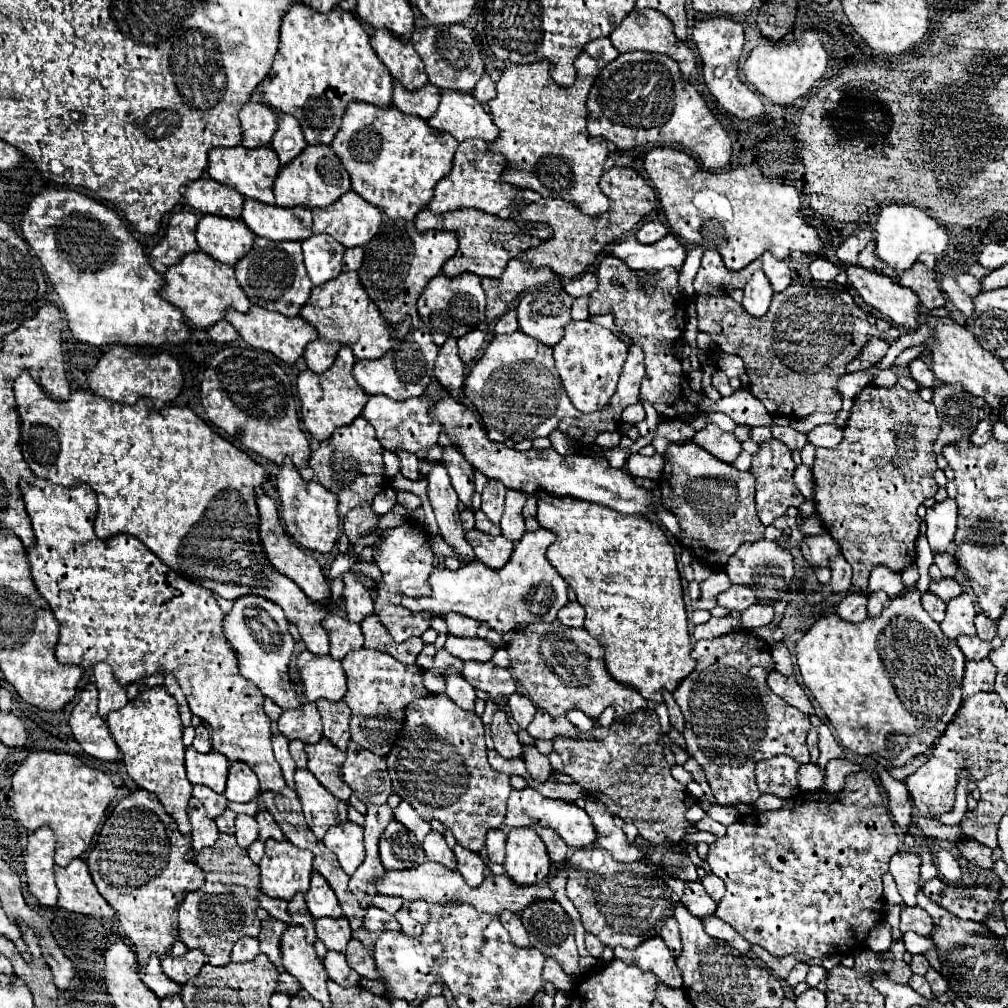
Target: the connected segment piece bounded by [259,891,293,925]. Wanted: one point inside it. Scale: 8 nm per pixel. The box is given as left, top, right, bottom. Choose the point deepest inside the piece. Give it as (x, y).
(277, 908)

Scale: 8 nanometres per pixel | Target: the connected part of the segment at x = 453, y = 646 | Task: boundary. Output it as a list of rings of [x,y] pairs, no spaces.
[[[453,635],[447,637],[445,649],[453,657],[459,657],[463,661],[467,661],[467,659],[489,661],[491,655],[493,655],[493,651],[495,651],[485,639],[479,639],[479,637],[477,639],[461,639],[461,637],[453,637]]]

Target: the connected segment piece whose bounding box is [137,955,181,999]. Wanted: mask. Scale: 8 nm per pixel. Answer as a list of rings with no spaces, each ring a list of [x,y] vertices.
[[[151,955],[149,963],[145,967],[137,969],[139,979],[161,999],[167,995],[175,995],[181,991],[181,985],[177,985],[171,977],[167,977],[161,969],[161,959],[159,955]]]

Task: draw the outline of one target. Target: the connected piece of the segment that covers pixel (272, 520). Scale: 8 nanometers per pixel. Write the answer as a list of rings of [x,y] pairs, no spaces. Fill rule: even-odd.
[[[257,495],[257,509],[259,509],[259,537],[261,537],[261,545],[263,545],[263,553],[265,557],[269,559],[269,563],[285,577],[289,577],[291,581],[295,581],[301,591],[313,601],[313,603],[319,603],[319,601],[325,601],[329,599],[331,595],[331,589],[329,589],[329,583],[325,581],[323,573],[321,573],[321,565],[311,557],[307,555],[299,545],[295,545],[291,541],[291,537],[285,533],[283,525],[281,525],[281,519],[279,519],[279,513],[277,513],[277,505],[271,497],[267,495]]]

